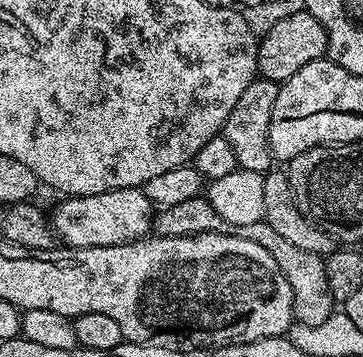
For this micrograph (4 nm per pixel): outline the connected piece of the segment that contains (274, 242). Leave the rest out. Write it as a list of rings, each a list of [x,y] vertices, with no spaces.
[[[202,195],[192,197],[192,201],[184,201],[181,205],[161,208],[152,220],[152,227],[157,234],[170,237],[188,237],[200,233],[224,233],[232,237],[244,237],[248,241],[256,241],[256,245],[264,245],[268,253],[280,265],[280,273],[284,273],[284,281],[292,289],[292,301],[294,302],[294,317],[297,322],[304,325],[321,325],[328,321],[330,315],[335,314],[336,300],[330,292],[328,285],[328,273],[326,272],[325,258],[316,253],[307,253],[296,245],[290,244],[281,233],[276,233],[272,225],[260,222],[256,225],[232,225],[212,209],[212,205]]]

